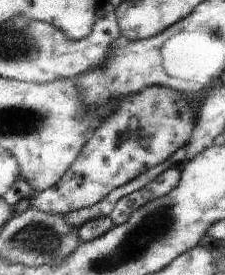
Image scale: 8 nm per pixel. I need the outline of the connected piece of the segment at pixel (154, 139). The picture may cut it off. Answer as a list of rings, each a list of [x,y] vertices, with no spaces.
[[[149,86],[143,93],[122,99],[91,133],[77,160],[58,184],[34,193],[31,208],[45,214],[69,215],[98,204],[111,191],[125,186],[141,173],[164,163],[184,147],[196,127],[197,113],[181,91],[169,86]]]

